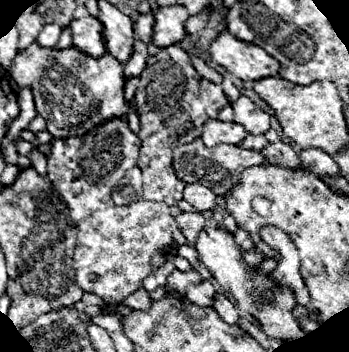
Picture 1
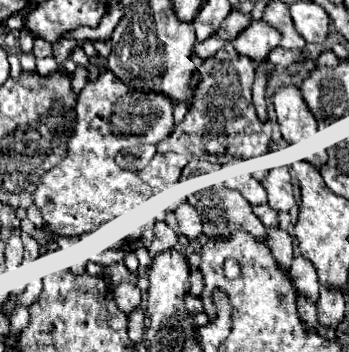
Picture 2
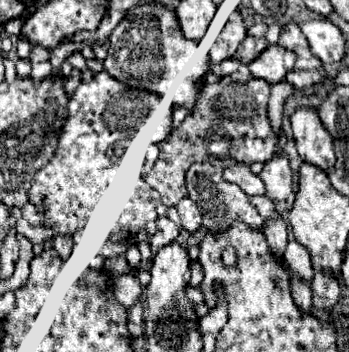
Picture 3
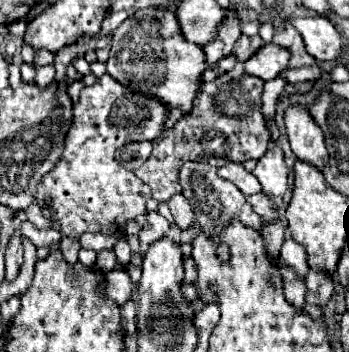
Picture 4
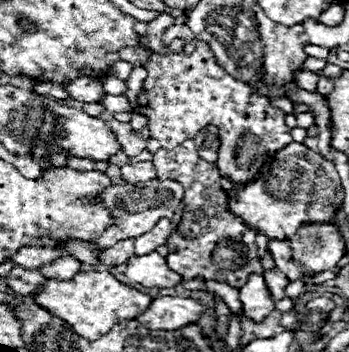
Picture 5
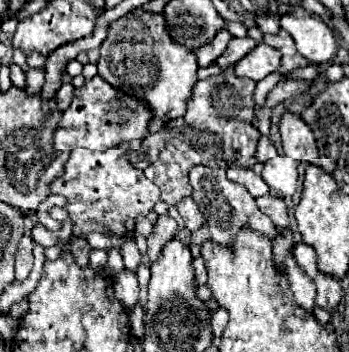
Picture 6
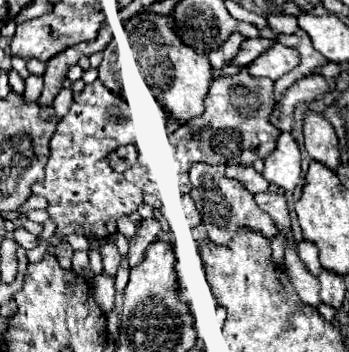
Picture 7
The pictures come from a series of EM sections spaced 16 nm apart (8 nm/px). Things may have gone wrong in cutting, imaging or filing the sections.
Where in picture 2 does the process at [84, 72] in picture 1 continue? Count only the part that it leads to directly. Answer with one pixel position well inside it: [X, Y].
[151, 48]

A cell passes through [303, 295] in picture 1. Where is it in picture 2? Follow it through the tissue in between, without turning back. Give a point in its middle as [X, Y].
[209, 338]

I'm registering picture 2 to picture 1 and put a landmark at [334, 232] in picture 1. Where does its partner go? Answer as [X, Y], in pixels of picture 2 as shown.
[272, 342]

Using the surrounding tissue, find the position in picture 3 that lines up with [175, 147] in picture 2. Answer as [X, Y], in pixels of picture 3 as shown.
[177, 147]

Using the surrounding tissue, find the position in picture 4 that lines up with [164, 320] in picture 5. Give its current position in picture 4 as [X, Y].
[315, 144]

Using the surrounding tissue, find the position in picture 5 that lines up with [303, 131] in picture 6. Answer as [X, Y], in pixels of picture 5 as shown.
[176, 320]

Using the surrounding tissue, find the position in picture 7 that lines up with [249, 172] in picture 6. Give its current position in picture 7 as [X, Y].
[249, 168]

